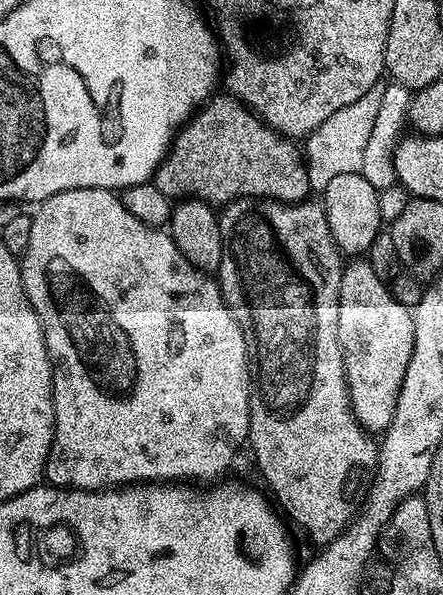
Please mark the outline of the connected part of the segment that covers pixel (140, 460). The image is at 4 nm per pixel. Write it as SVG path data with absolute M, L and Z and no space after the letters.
M76 188L76 189L75 189L75 190L65 190L65 191L64 191L64 192L60 192L60 193L59 193L59 194L53 194L53 196L51 196L51 197L50 197L50 198L45 198L45 199L44 199L44 200L43 200L43 201L42 201L42 202L41 202L41 204L40 204L40 205L39 205L39 206L38 206L38 207L37 207L37 209L35 209L35 210L38 210L38 211L36 211L36 212L35 212L35 211L33 211L33 214L32 214L32 237L30 237L30 239L28 239L28 248L27 248L27 249L26 249L26 251L25 251L25 252L23 252L23 253L22 253L22 255L20 255L20 265L21 265L21 268L22 268L22 283L23 283L23 284L24 284L24 292L25 292L25 293L26 293L26 295L27 295L27 296L28 296L28 300L29 300L29 301L30 301L30 303L31 303L31 304L32 304L32 308L33 308L33 309L34 309L34 311L35 311L35 312L36 312L36 316L37 316L37 317L38 317L38 319L39 319L39 320L40 320L40 324L41 324L41 325L42 325L42 331L43 331L43 332L44 332L44 340L45 340L45 341L46 341L46 351L47 351L47 352L48 352L48 356L49 356L49 357L50 357L50 368L51 368L51 370L53 370L53 372L54 372L54 439L53 439L53 440L52 440L52 444L51 444L51 445L50 445L50 451L49 451L49 452L48 452L48 456L47 456L47 457L46 457L46 468L45 468L45 471L44 471L44 478L45 478L45 481L46 481L46 482L47 482L47 483L49 483L49 485L51 485L51 486L57 486L57 487L59 487L59 488L69 488L69 489L71 489L71 490L113 490L113 489L115 489L115 488L121 488L121 487L124 487L124 486L133 486L133 485L135 485L135 484L182 484L182 483L185 483L185 482L186 482L186 481L187 481L187 480L189 480L189 481L190 481L190 482L191 482L191 483L194 483L194 482L206 482L206 483L202 483L202 484L210 484L210 483L213 483L213 482L214 482L214 481L215 481L215 480L218 480L218 479L221 479L221 478L218 478L218 477L220 477L220 476L221 476L221 474L222 474L222 473L224 473L224 472L225 472L225 470L226 470L226 469L228 469L228 468L229 468L229 466L230 466L230 461L232 461L232 460L233 460L233 458L234 458L234 453L236 453L236 452L237 452L237 450L238 450L238 449L240 449L240 448L241 448L241 446L244 446L244 443L245 443L245 442L246 442L246 441L247 441L247 439L249 439L249 436L250 436L250 357L249 357L249 356L248 356L248 348L247 348L247 347L246 347L246 341L245 341L245 340L244 340L244 332L243 332L243 331L242 331L242 329L241 329L241 328L240 328L240 324L239 324L239 323L238 323L238 321L237 321L237 320L235 320L235 318L234 318L234 314L233 314L233 312L232 312L232 311L230 311L230 309L229 309L229 308L227 308L227 307L226 307L226 301L225 301L225 300L224 300L224 299L223 299L223 298L222 298L222 290L221 290L221 289L220 289L220 288L219 288L219 286L218 286L218 283L217 283L217 281L215 281L215 279L214 279L214 278L213 278L213 277L211 277L211 275L210 275L210 274L209 274L209 273L207 273L207 271L204 271L204 270L197 270L197 268L195 268L195 266L194 266L194 265L193 265L193 264L191 264L191 262L190 262L190 261L188 261L188 259L186 259L186 257L184 257L184 255L182 255L182 253L181 253L181 252L180 252L180 248L176 248L176 244L175 244L175 243L174 243L174 241L172 241L172 239L171 239L171 238L170 238L170 235L169 235L169 233L167 233L167 231L166 231L166 230L165 230L165 229L162 229L162 228L159 228L159 227L157 227L157 226L149 226L149 225L148 225L148 224L144 224L144 223L143 223L143 222L141 222L141 221L140 221L140 219L139 219L139 218L137 218L137 217L136 217L136 216L132 216L132 212L128 212L128 208L124 208L124 204L123 204L123 203L122 203L122 200L121 200L121 197L119 197L119 195L118 195L118 194L117 194L117 193L115 193L115 191L113 191L113 190L101 190L101 189L100 189L100 188Z

